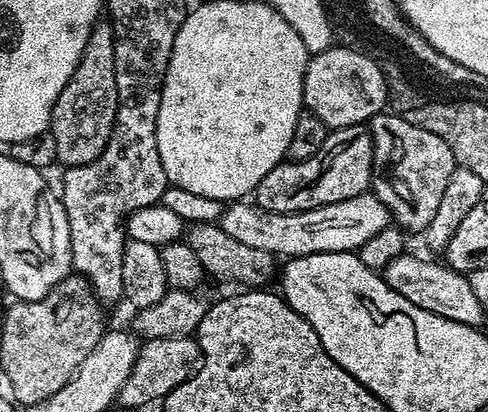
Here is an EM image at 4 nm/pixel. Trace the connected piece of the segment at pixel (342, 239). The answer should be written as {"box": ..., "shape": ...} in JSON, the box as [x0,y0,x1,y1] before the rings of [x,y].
{"box":[218,194,390,258],"shape":[[[365,194],[346,198],[346,202],[334,202],[321,208],[311,208],[301,212],[271,212],[262,210],[254,202],[232,202],[225,207],[218,223],[221,230],[230,234],[230,238],[235,238],[246,246],[254,246],[257,250],[266,250],[277,258],[291,258],[319,252],[356,252],[370,238],[374,238],[374,234],[389,227],[390,217],[387,206],[379,198]]]}

